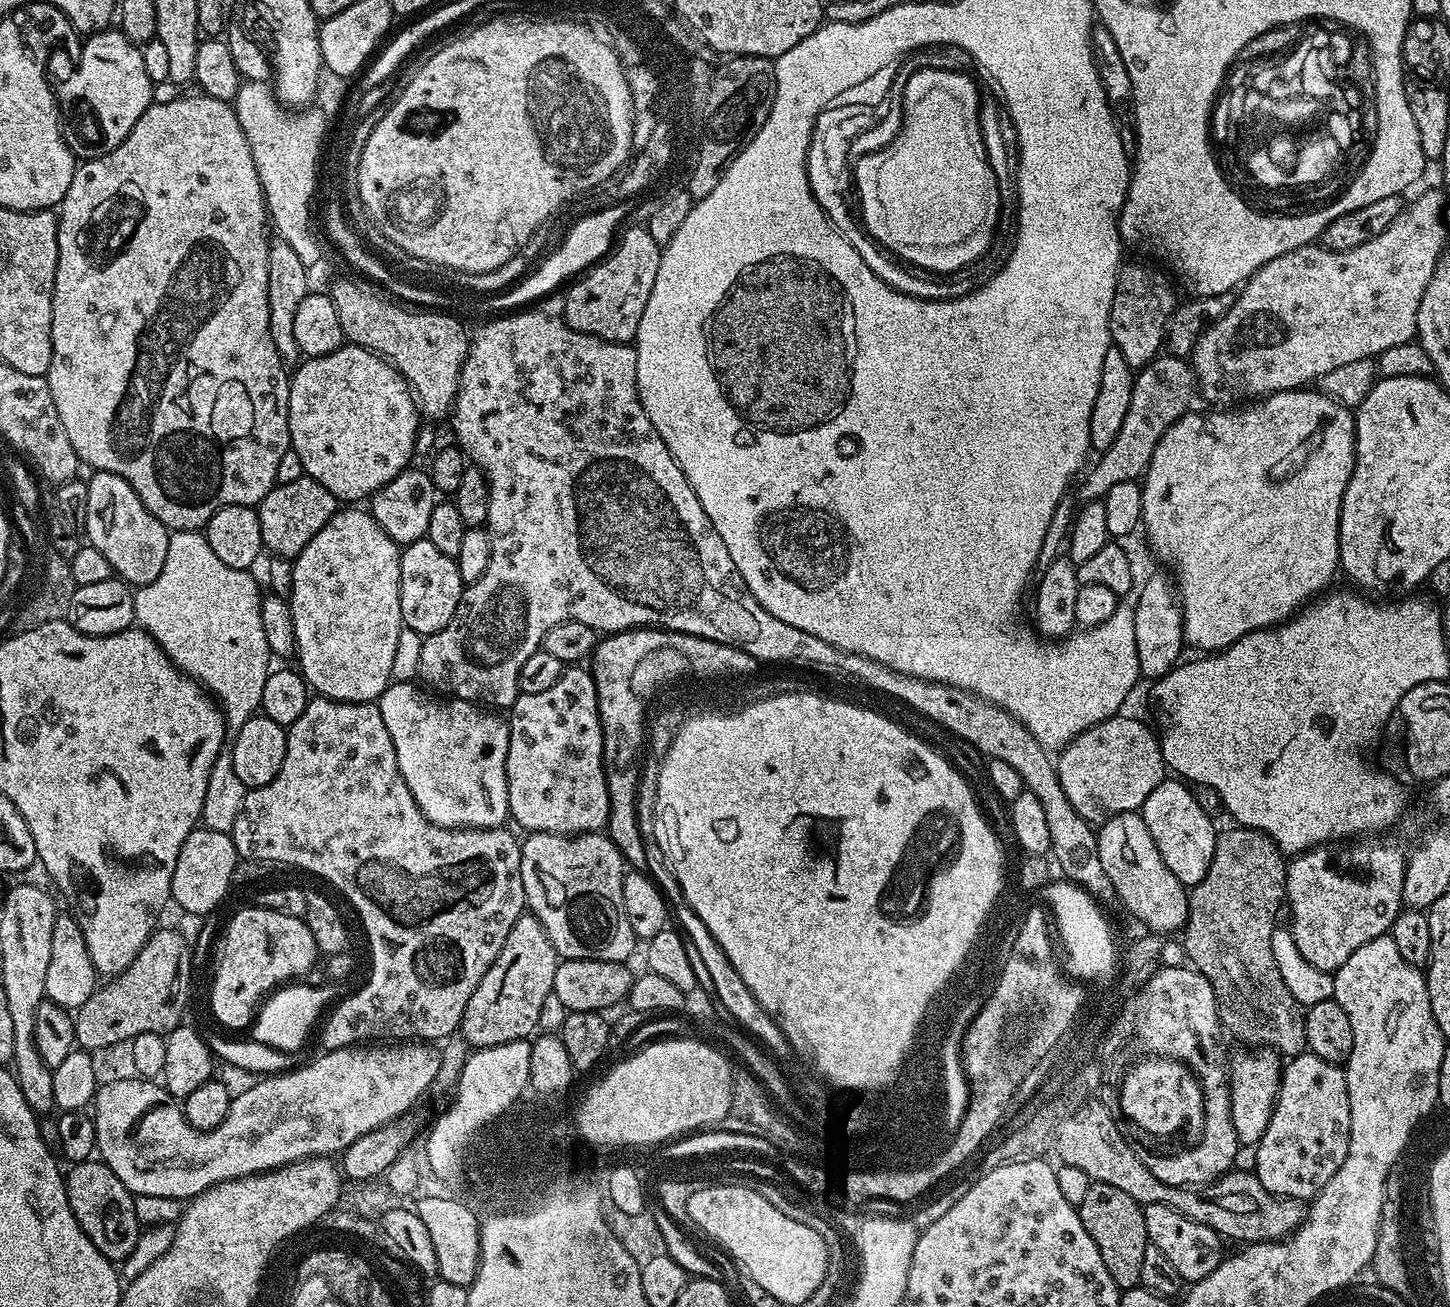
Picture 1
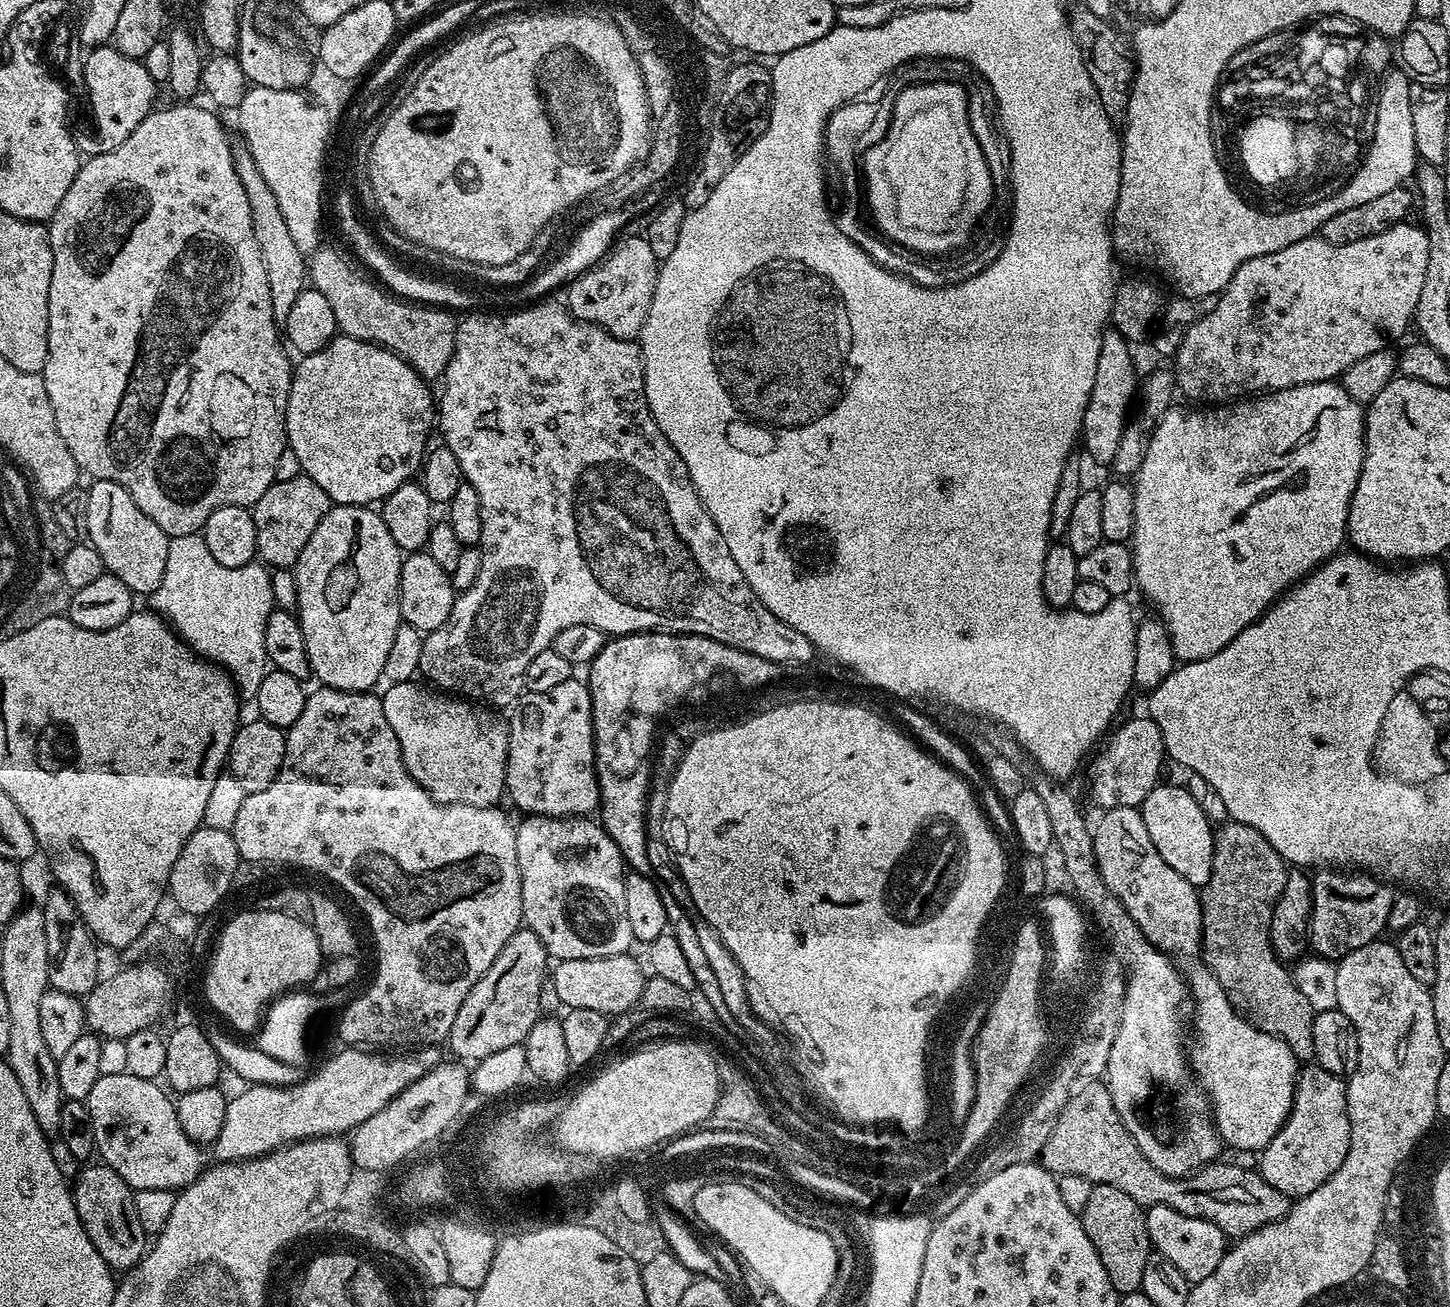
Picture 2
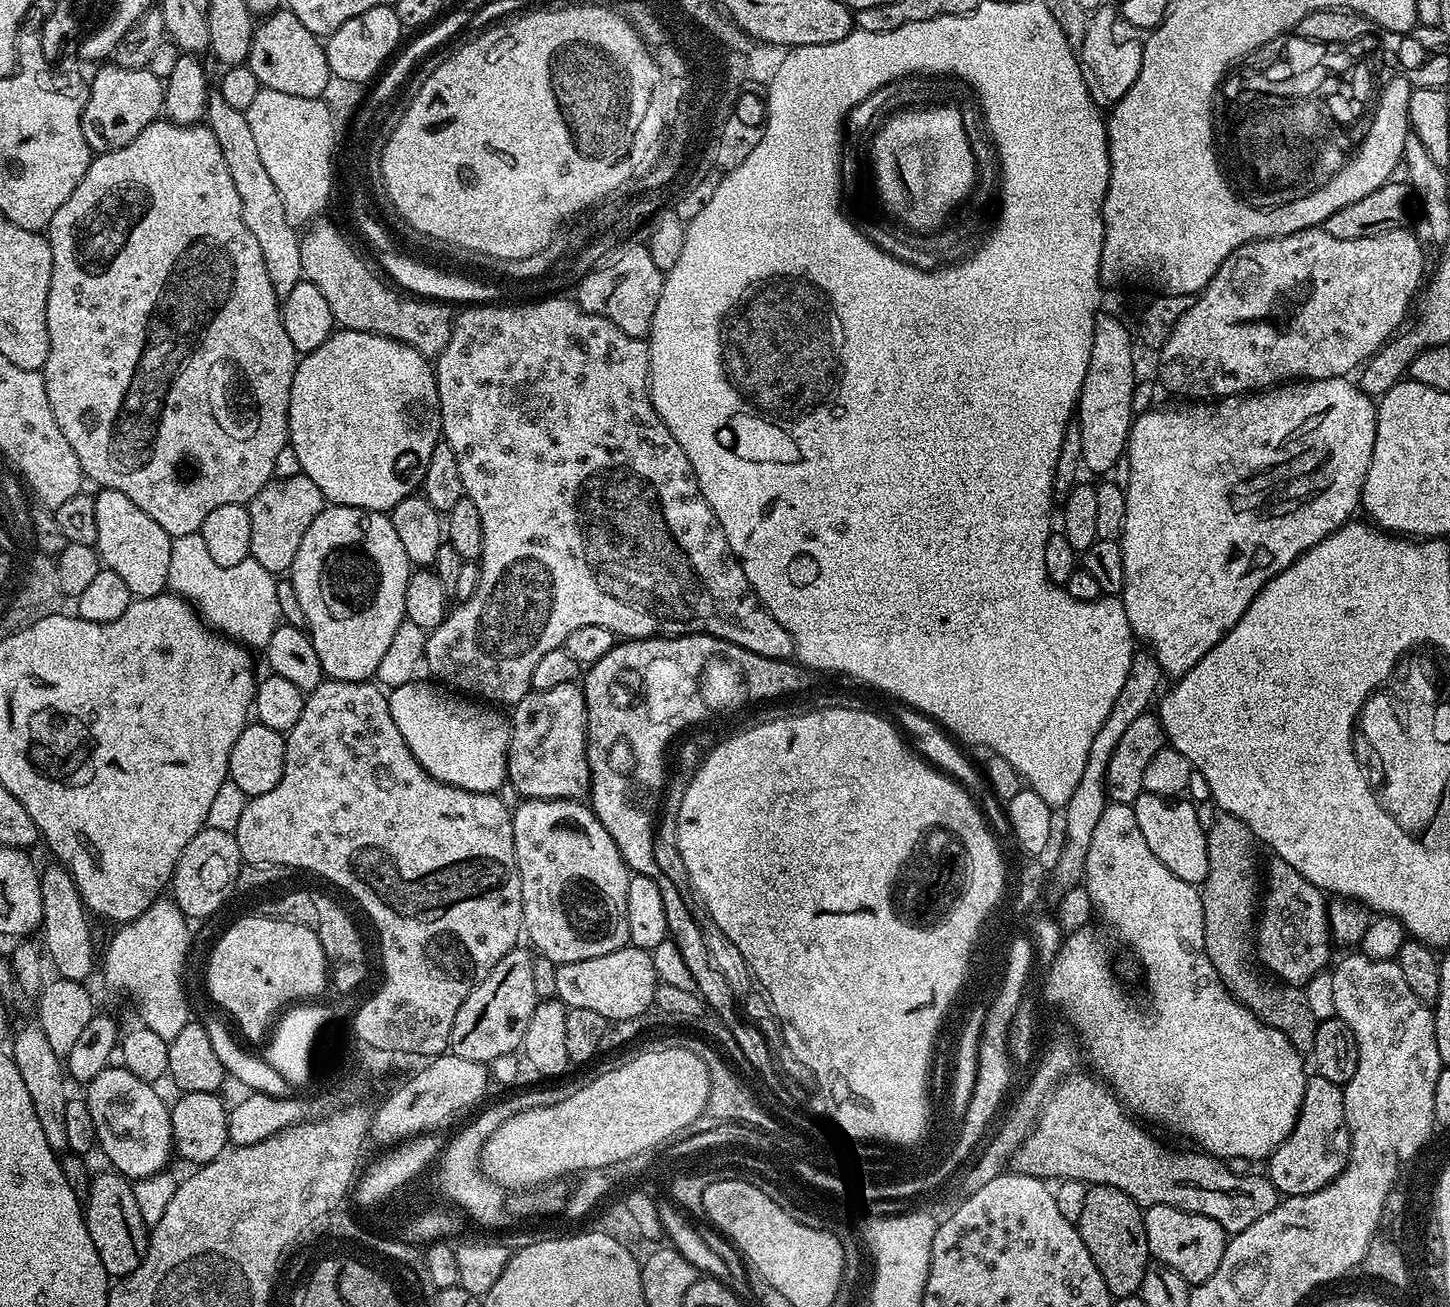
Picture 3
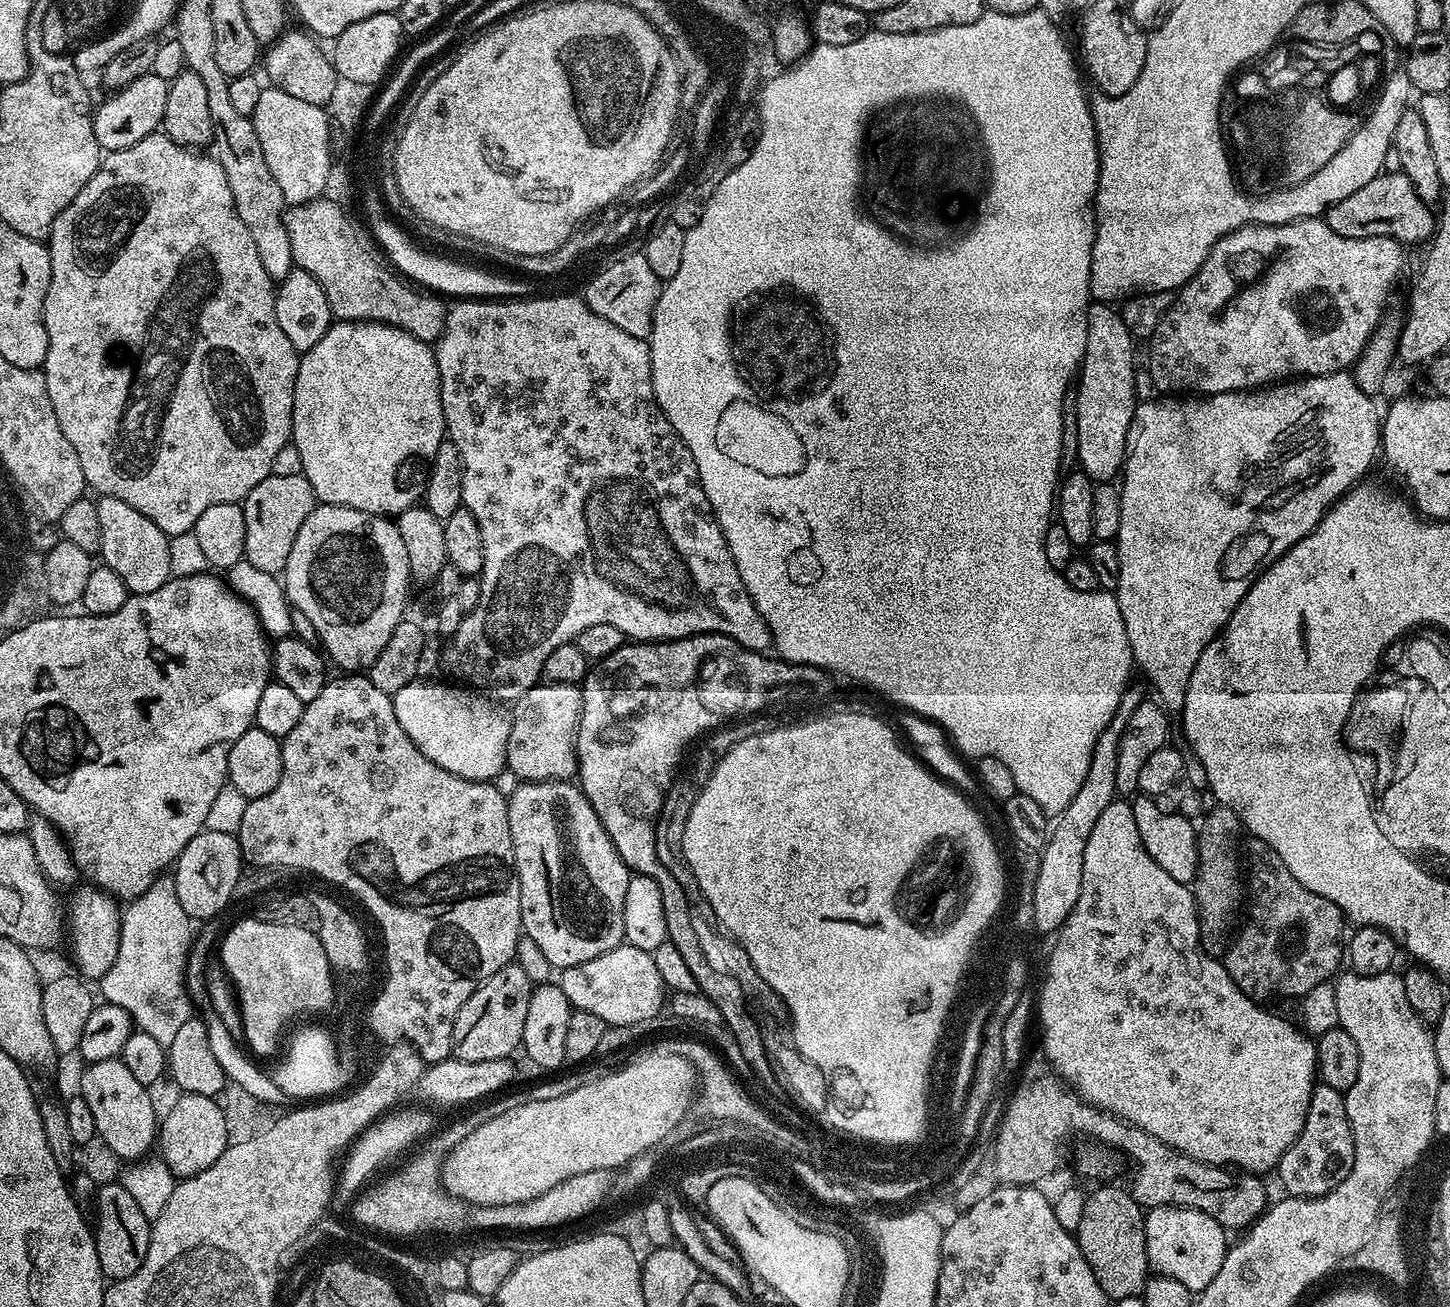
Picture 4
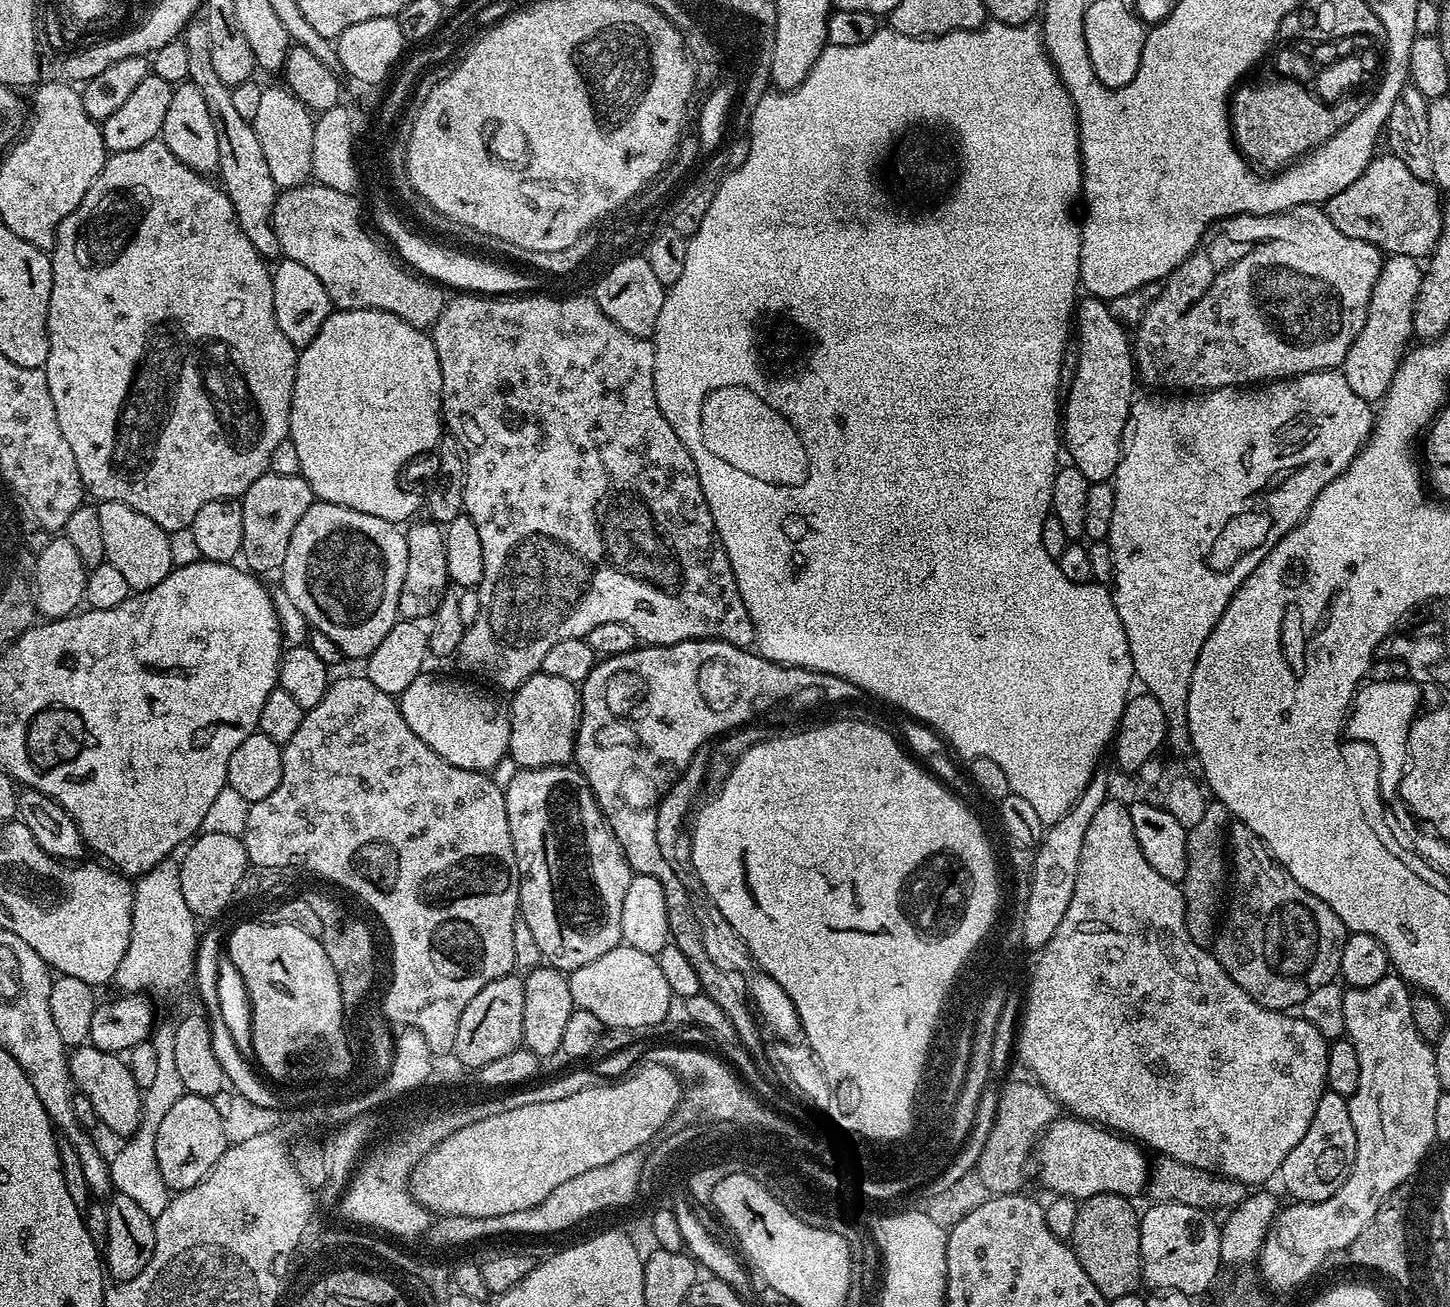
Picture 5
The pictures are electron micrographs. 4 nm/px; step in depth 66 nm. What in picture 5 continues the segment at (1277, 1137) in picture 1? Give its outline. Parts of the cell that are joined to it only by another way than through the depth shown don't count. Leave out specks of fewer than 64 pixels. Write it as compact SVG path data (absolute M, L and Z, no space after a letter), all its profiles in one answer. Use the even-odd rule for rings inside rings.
M1326 1090L1322 1098L1318 1098L1318 1110L1314 1110L1310 1130L1306 1130L1302 1142L1298 1142L1298 1146L1286 1154L1286 1162L1282 1162L1278 1180L1284 1183L1284 1188L1292 1195L1293 1201L1317 1204L1330 1198L1330 1194L1334 1194L1334 1190L1346 1182L1354 1166L1355 1153L1354 1122L1350 1122L1348 1101L1345 1097Z

